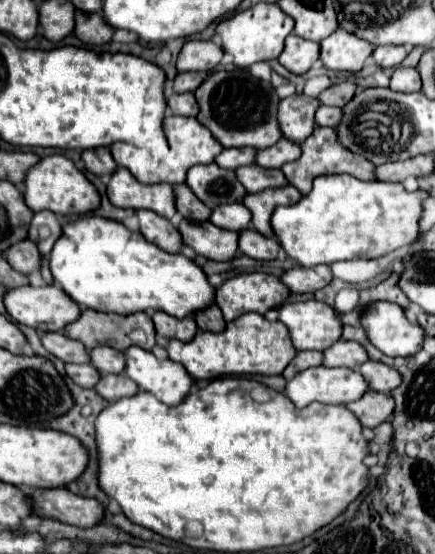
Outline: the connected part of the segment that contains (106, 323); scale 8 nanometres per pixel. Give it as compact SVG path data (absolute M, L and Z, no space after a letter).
M82 309L80 319L70 323L64 331L70 339L82 341L88 351L92 351L98 345L110 345L118 351L126 351L130 345L140 345L146 351L150 351L156 345L156 331L154 331L152 317L148 313L142 313L142 311L122 317L122 315L116 315L116 313L100 313L100 311L94 311L94 309Z

